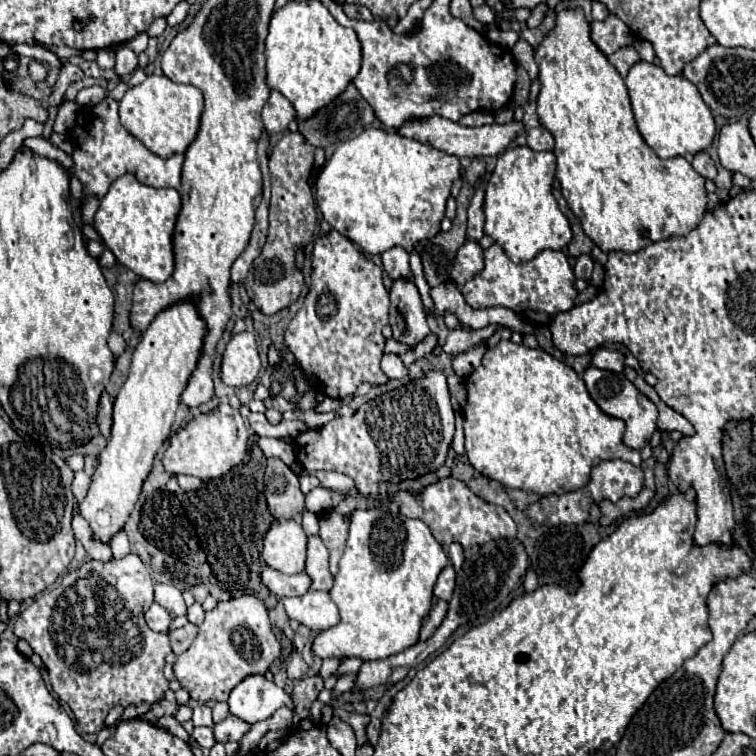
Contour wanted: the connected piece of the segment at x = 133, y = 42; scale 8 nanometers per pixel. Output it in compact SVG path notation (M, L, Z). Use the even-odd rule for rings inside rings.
M143 32L126 43L130 49L134 50L136 54L144 52L148 46L149 36L147 33Z

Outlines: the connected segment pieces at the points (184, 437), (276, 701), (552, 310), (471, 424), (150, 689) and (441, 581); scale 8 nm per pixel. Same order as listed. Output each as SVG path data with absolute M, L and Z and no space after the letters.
M218 406L210 410L208 414L198 416L192 424L186 426L186 430L178 432L164 454L164 468L166 472L178 476L178 474L190 474L200 480L220 478L222 474L230 472L234 466L238 466L248 452L248 428L240 416L230 406Z
M252 674L234 686L228 698L228 706L230 714L246 720L248 724L256 724L272 716L274 710L282 706L294 706L294 702L290 694L286 694L274 682L266 680L260 674Z
M492 244L488 250L484 250L484 262L484 270L462 288L464 300L472 308L504 306L526 316L526 320L532 324L546 324L554 314L574 306L574 272L566 254L560 250L544 250L526 264L514 264L500 244Z
M500 340L498 346L484 354L482 364L468 376L466 390L466 456L476 472L500 482L504 488L532 490L540 496L550 492L570 492L588 482L592 466L600 460L622 458L634 466L642 463L638 450L630 450L622 444L624 422L606 416L586 392L584 380L570 366L540 348L532 350L524 344L514 344L512 340Z
M136 554L112 560L110 564L88 560L78 570L66 574L54 590L44 592L24 612L20 612L14 624L14 634L26 640L42 658L52 690L70 706L76 722L88 734L104 728L104 718L112 706L120 704L126 708L138 702L152 704L168 690L168 680L162 674L164 658L170 652L168 634L152 632L144 620L144 612L152 600L154 582Z
M446 566L440 576L438 576L438 582L434 586L434 596L438 600L450 600L452 598L452 592L454 592L454 580L456 580L456 574L454 574L454 568L452 566Z

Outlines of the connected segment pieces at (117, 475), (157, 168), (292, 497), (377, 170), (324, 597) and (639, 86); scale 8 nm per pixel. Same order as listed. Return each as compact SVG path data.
M180 302L162 310L142 334L130 362L128 378L114 400L110 440L98 456L90 490L80 502L80 514L88 520L94 540L110 544L112 536L124 530L140 498L142 484L152 472L156 452L170 436L180 394L200 356L204 332L206 324L198 316L196 306L192 302Z
M104 98L100 104L92 108L80 108L76 116L76 124L70 132L70 138L76 146L72 160L74 160L74 174L84 184L84 196L98 196L102 198L108 186L128 170L136 174L136 178L154 188L174 188L180 190L180 170L184 164L182 154L174 154L172 158L164 160L150 152L138 138L134 138L118 118L118 102L112 98Z
M268 460L264 484L268 510L276 520L294 518L300 512L304 512L304 494L300 492L298 476L282 460Z
M366 128L366 130L364 130L362 134L358 134L356 138L350 138L350 140L346 140L346 142L342 142L342 144L334 150L332 158L328 160L328 164L324 164L324 168L322 168L320 176L318 176L318 182L316 182L316 202L318 202L318 208L320 208L322 216L324 216L324 220L326 220L334 230L338 230L342 236L346 236L346 238L350 238L354 244L358 244L366 254L384 254L386 250L390 250L390 248L394 248L394 246L402 246L408 254L412 254L414 250L416 250L418 254L422 254L426 240L428 240L428 238L434 238L434 234L440 232L440 204L446 204L446 200L450 198L450 188L452 188L452 184L462 178L460 170L462 170L462 166L460 166L460 160L458 160L456 156L444 154L444 152L440 152L440 150L436 150L436 148L430 148L430 146L426 146L426 144L422 144L422 142L412 140L412 138L404 138L404 136L396 134L396 132L384 132L384 130L380 130L380 128Z
M310 590L304 596L284 598L282 602L284 602L286 614L292 620L308 626L314 634L320 634L322 630L328 630L330 626L338 624L340 614L334 602L330 600L328 592Z
M638 62L630 68L626 78L626 88L630 94L634 118L638 130L646 144L660 156L660 158L674 158L674 156L694 156L704 152L714 136L716 124L710 108L704 104L698 88L684 76L668 76L660 66Z

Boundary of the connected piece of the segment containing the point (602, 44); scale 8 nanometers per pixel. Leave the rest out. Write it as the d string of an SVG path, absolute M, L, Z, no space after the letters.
M608 16L604 22L592 22L592 40L596 46L606 54L614 54L614 50L620 50L622 46L632 46L634 38L630 28L618 18L618 16Z

